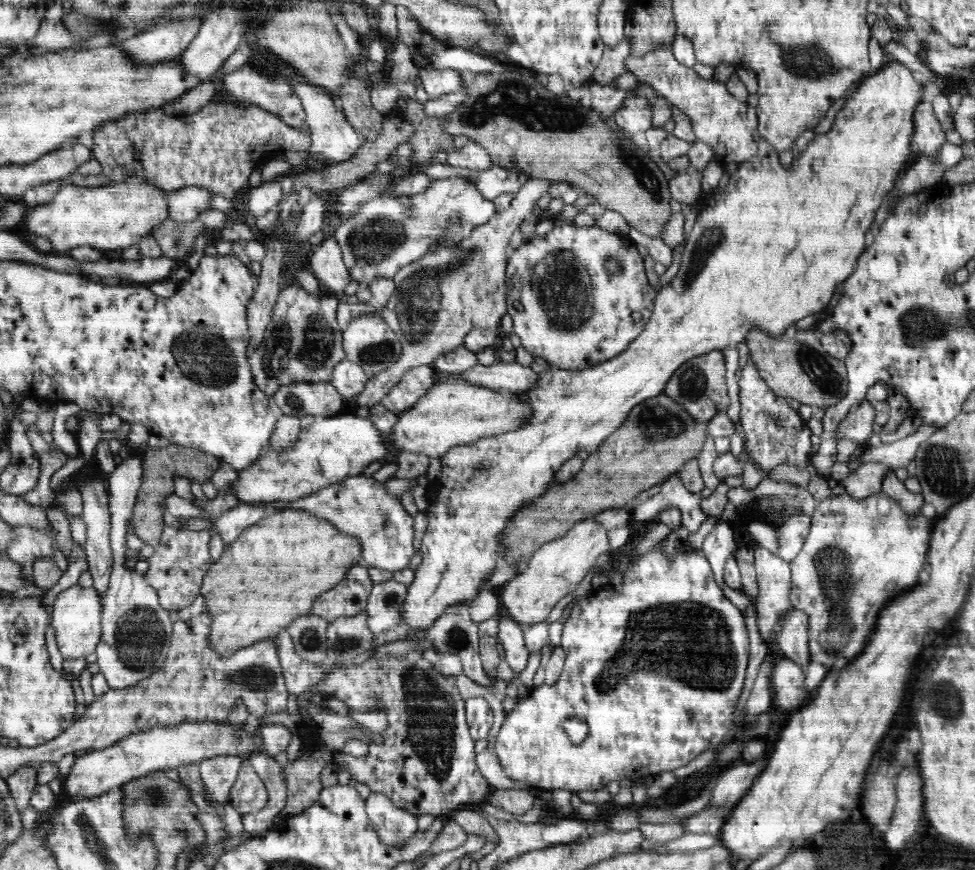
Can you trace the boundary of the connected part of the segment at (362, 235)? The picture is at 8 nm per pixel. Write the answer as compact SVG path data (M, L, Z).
M444 178L430 182L422 194L407 199L388 196L366 200L358 212L338 224L333 238L340 246L350 280L369 286L378 276L393 276L408 264L421 260L442 234L448 232L450 220L457 218L468 230L486 224L496 213L493 200L486 200L466 178Z

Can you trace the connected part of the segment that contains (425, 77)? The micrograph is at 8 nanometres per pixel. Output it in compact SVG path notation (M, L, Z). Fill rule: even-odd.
M425 66L419 68L419 77L430 99L438 99L444 94L462 90L461 75L455 69L438 70Z

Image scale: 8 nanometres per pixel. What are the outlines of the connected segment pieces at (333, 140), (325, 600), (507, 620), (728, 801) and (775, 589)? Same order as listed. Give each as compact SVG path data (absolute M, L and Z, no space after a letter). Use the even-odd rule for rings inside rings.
M292 70L288 72L288 76L290 76L294 92L303 104L306 113L306 124L310 126L312 132L310 148L306 150L306 153L308 155L322 155L324 159L327 159L328 163L346 162L352 156L356 156L363 139L347 121L346 113L338 102L336 93L330 94L322 87L317 87L304 81L302 77Z
M354 565L346 571L343 581L314 602L310 614L322 617L328 624L343 617L361 614L366 611L373 585L368 569Z
M506 614L498 615L499 632L496 640L500 641L506 651L506 661L514 672L524 672L527 667L529 651L524 642L524 629Z
M765 759L755 762L737 761L730 765L727 771L718 778L712 791L710 807L734 807L737 802L750 790L754 780L766 768Z
M757 546L754 548L755 571L757 572L756 584L758 584L758 594L752 603L756 607L757 624L760 636L764 641L773 637L774 630L777 629L786 611L791 610L791 567L788 561L784 561L780 555L773 554L769 549Z

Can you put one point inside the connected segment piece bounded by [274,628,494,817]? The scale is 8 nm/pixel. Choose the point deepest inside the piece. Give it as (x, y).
(426, 764)

